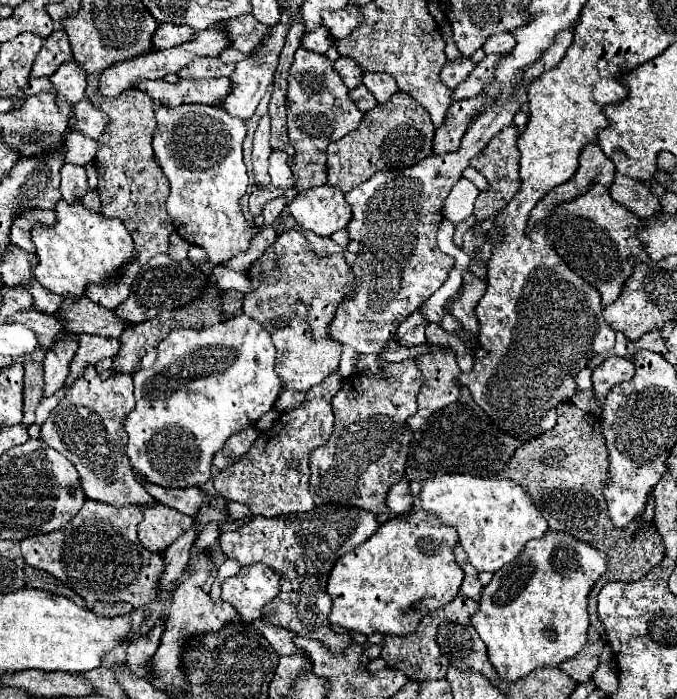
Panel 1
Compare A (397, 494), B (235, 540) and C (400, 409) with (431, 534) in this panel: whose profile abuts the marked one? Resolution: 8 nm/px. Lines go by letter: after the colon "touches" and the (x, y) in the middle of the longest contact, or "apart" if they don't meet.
A: touches (407, 513)
B: touches (332, 568)
C: touches (390, 518)

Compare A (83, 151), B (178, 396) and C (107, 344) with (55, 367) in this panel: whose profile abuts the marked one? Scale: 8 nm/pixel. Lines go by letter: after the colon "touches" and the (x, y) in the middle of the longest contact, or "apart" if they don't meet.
A: apart
B: apart
C: touches (71, 361)

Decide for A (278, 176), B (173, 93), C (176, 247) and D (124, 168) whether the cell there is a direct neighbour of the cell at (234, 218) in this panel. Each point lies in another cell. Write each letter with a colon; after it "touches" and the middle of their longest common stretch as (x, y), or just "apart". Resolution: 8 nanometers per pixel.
A: apart
B: touches (192, 102)
C: touches (183, 237)
D: touches (162, 171)

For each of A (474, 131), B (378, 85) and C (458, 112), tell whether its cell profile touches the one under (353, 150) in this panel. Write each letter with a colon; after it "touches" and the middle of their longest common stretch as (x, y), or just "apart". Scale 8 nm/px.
A: touches (388, 169)
B: touches (389, 98)
C: touches (432, 140)

